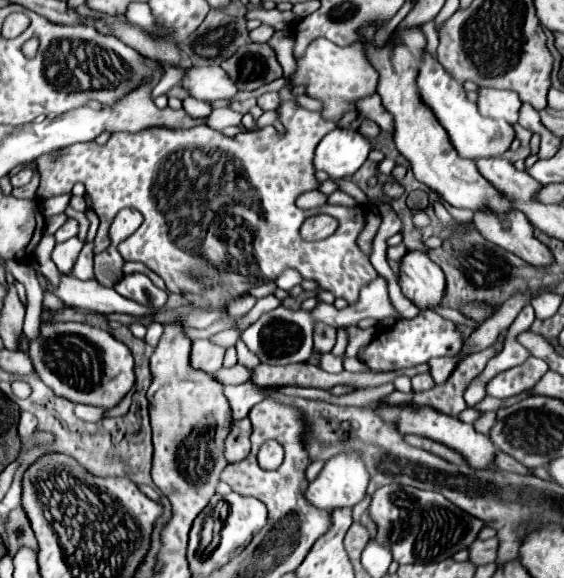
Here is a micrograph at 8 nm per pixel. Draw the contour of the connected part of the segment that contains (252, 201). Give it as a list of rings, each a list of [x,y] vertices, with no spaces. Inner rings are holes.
[[[296,98],[284,102],[278,108],[278,120],[286,126],[284,136],[276,136],[274,126],[266,126],[258,132],[240,132],[234,138],[226,138],[208,126],[194,128],[146,128],[140,132],[116,132],[106,144],[84,142],[60,148],[50,154],[38,156],[36,164],[40,170],[40,188],[36,196],[42,200],[64,194],[64,182],[82,182],[86,192],[94,200],[94,212],[100,218],[98,236],[94,240],[94,252],[102,252],[110,246],[110,224],[122,208],[136,208],[142,212],[144,222],[140,230],[118,244],[118,252],[124,260],[144,262],[158,276],[164,278],[170,292],[186,296],[192,304],[224,308],[228,298],[246,294],[252,286],[274,282],[278,274],[292,268],[304,274],[306,280],[316,280],[316,284],[336,298],[344,298],[348,304],[356,304],[360,290],[378,276],[368,260],[368,254],[356,244],[360,232],[366,226],[368,212],[362,206],[320,206],[314,210],[302,210],[296,206],[296,198],[318,186],[314,178],[314,150],[322,136],[336,128],[318,112],[302,108]],[[330,214],[338,220],[340,228],[326,240],[306,242],[300,238],[300,226],[308,216]]]

